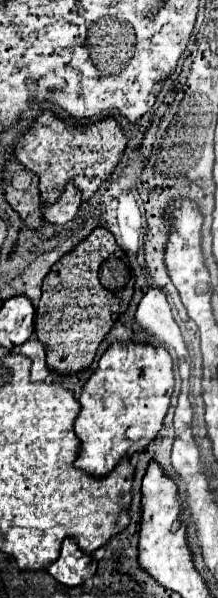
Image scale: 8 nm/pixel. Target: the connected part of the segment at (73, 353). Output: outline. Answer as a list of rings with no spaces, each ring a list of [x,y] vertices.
[[[96,227],[80,245],[54,263],[42,283],[34,325],[46,349],[48,369],[58,375],[86,371],[94,361],[98,345],[106,339],[116,319],[128,309],[132,293],[134,275],[126,253],[116,245],[110,231]]]

